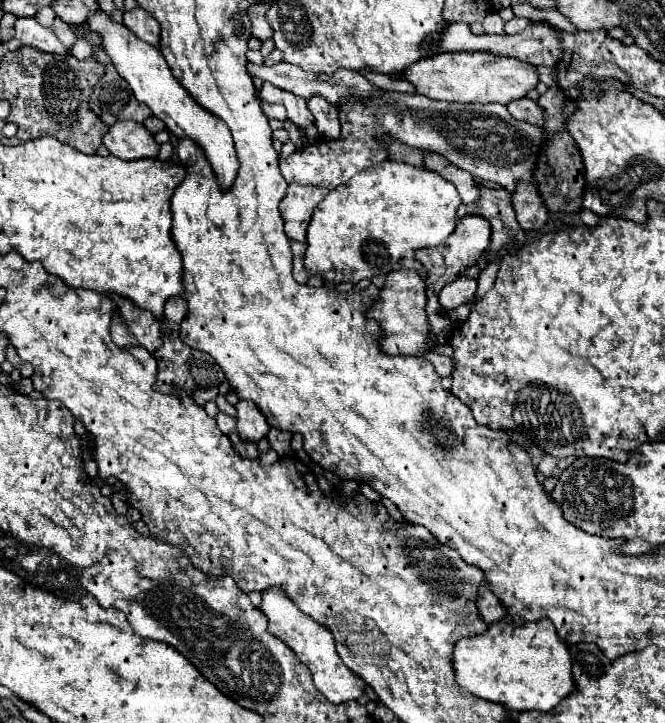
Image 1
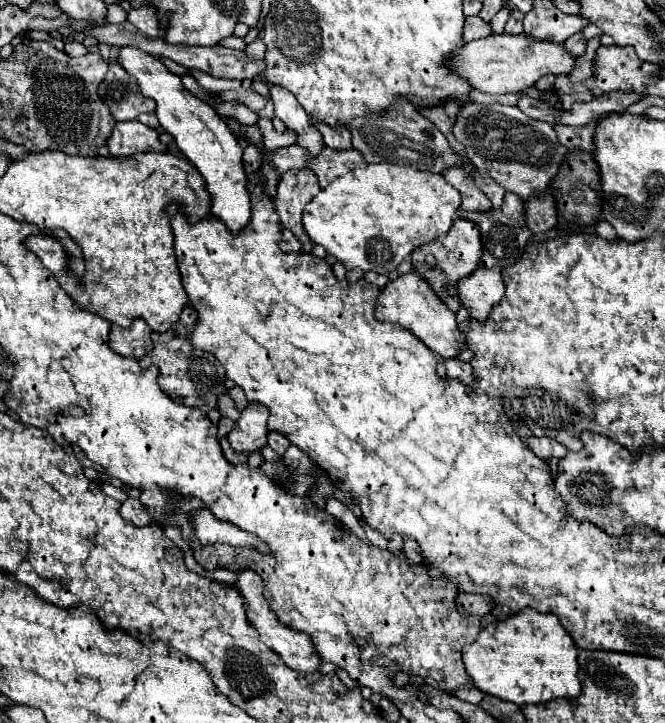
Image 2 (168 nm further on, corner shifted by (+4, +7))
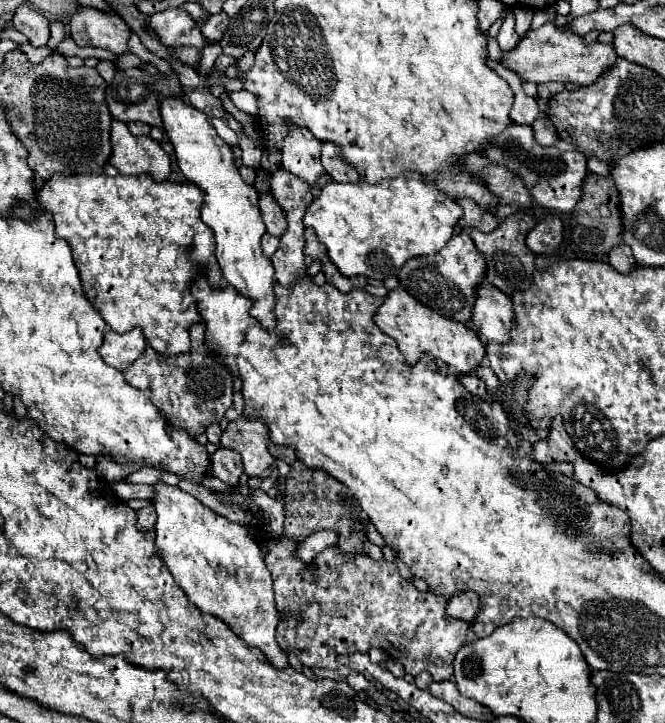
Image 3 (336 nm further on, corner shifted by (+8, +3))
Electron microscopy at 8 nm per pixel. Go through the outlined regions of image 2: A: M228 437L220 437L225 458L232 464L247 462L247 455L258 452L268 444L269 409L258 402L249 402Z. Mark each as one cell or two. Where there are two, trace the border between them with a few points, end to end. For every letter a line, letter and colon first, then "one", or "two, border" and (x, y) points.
A: two, border (228, 437), (227, 441), (230, 446), (246, 455)

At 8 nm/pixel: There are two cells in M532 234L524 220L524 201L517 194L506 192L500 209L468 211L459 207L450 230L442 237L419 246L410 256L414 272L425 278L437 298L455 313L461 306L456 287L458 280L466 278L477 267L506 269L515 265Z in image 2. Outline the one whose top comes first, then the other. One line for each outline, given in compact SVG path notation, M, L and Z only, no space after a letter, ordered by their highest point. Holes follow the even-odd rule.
M511 192L504 194L503 205L500 209L468 211L459 207L456 217L475 222L478 226L483 245L480 267L483 268L506 269L515 265L521 259L533 234L524 220L524 201Z
M456 217L450 230L442 237L437 237L426 245L419 246L410 254L412 264L419 277L427 280L437 298L452 312L457 312L461 306L456 285L458 280L466 278L477 267L480 267L483 245L480 230L475 222Z

